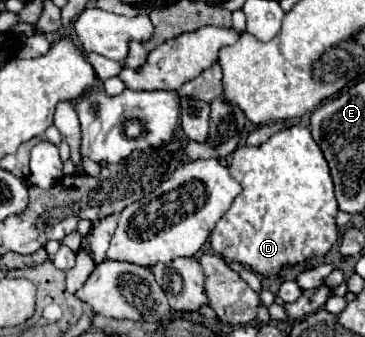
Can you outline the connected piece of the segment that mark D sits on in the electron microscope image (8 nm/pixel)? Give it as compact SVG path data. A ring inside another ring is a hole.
M290 126L260 146L236 148L230 174L244 190L210 236L212 252L226 262L238 262L266 278L278 278L286 266L326 256L338 244L338 204L330 168L308 128Z

